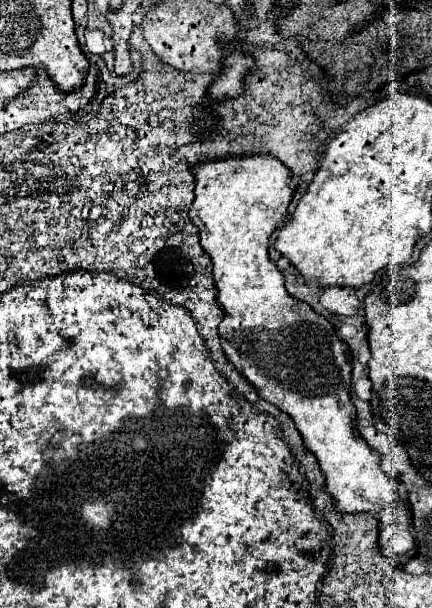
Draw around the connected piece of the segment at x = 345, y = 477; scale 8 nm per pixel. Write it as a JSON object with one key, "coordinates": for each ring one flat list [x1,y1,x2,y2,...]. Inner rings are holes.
{"coordinates":[[271,156,225,158,203,162,193,168,195,174,195,202,189,210,191,222,199,228,201,246,211,256,217,300,227,312,219,324,219,338,229,362,255,386,257,394,277,404,279,410,289,414,303,436,305,448,315,454,321,472,325,474,325,492,331,494,337,510,357,514,369,512,379,522,379,550,383,556,393,558,409,552,415,546,411,536,407,508,399,500,395,482,381,474,381,456,369,450,367,442,355,428,355,406,351,402,351,352,345,342,335,334,335,328,321,314,309,310,301,300,295,300,285,290,285,278,269,258,269,236,281,228,287,218,287,208,293,190,287,186,291,172]]}

